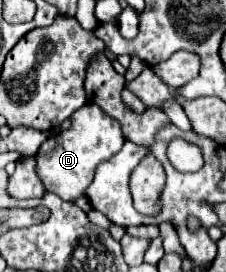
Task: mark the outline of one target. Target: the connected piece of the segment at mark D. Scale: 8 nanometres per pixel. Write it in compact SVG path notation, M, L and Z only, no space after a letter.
M84 104L84 108L72 114L72 128L62 130L60 136L50 136L36 154L36 172L42 178L46 190L54 192L62 200L76 200L84 196L84 190L90 186L96 164L108 160L124 145L124 136L120 122L108 116L96 104Z

